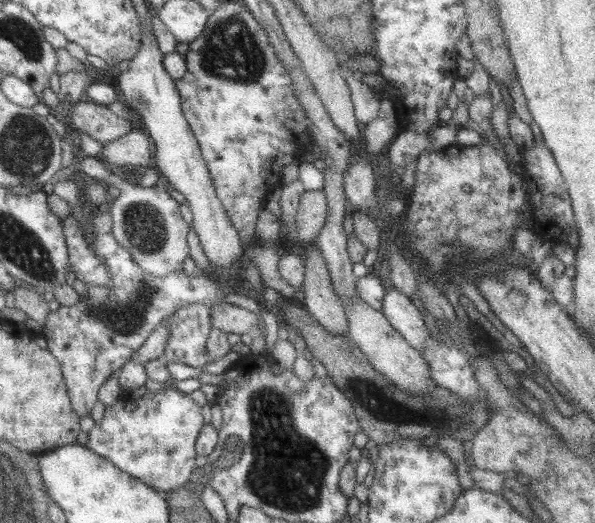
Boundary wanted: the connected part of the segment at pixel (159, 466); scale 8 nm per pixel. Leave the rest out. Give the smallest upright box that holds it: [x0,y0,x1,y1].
[86,385,204,492]

